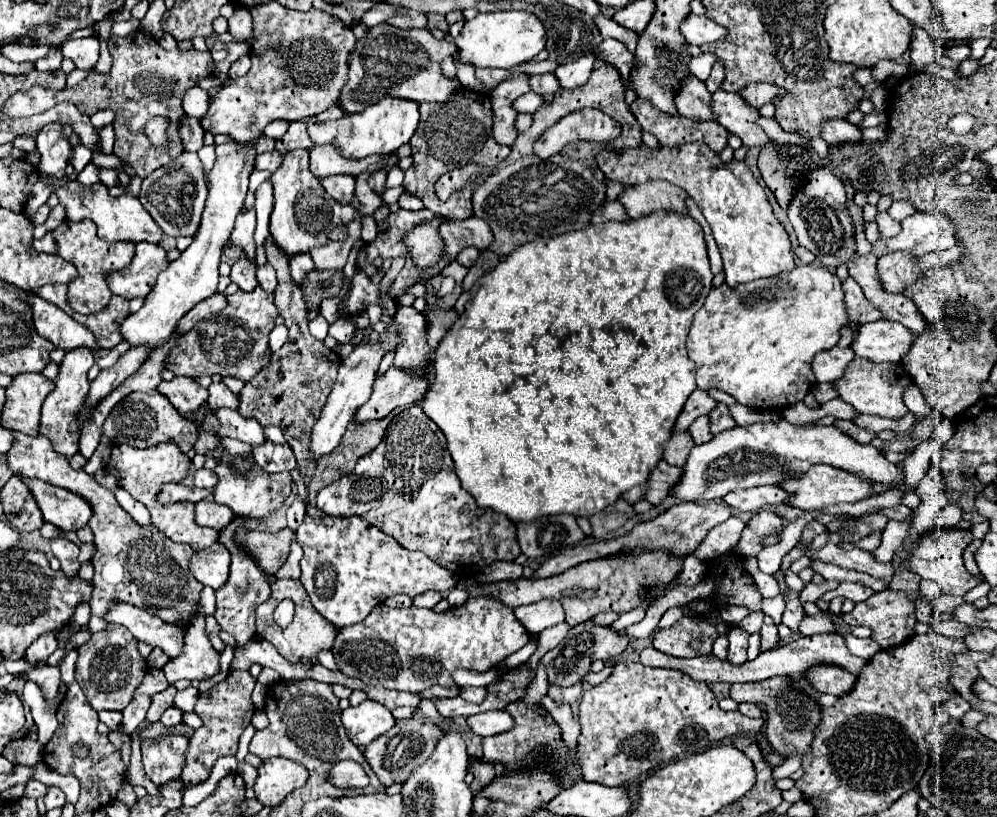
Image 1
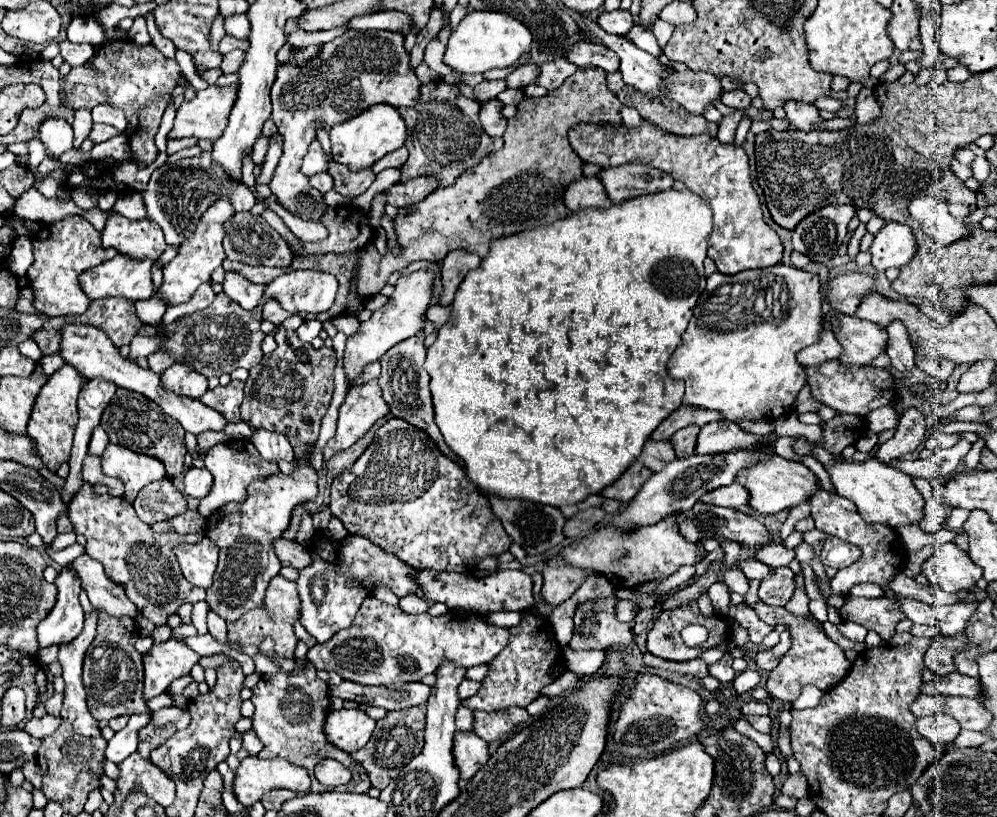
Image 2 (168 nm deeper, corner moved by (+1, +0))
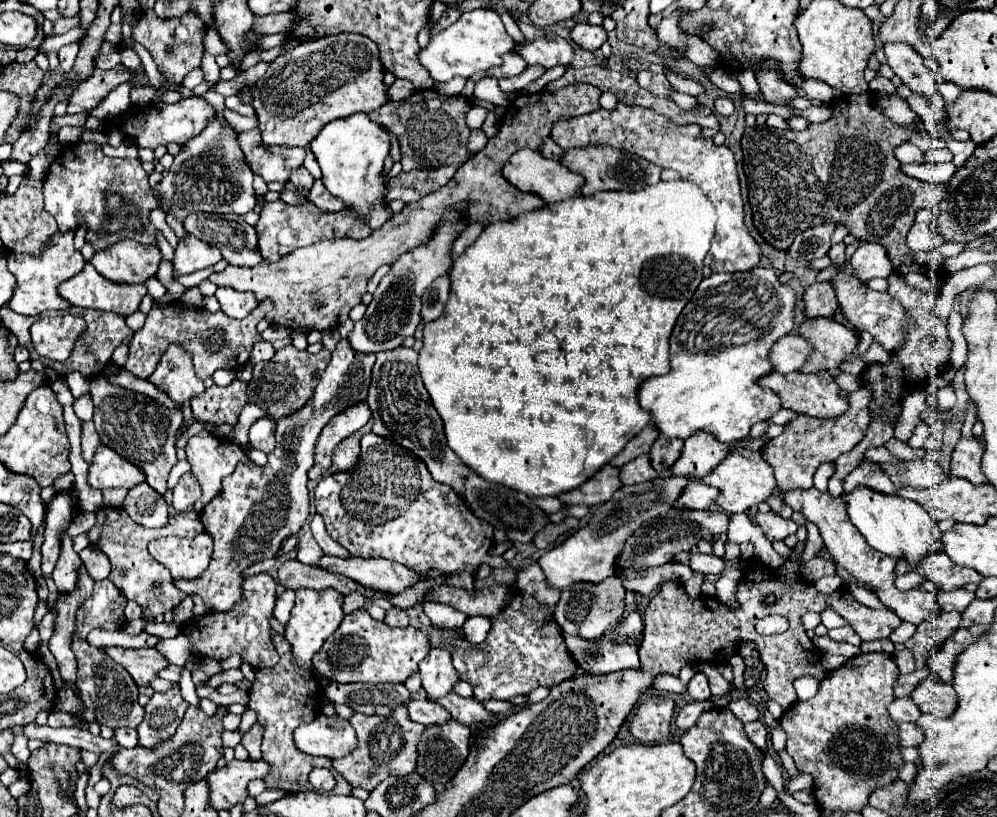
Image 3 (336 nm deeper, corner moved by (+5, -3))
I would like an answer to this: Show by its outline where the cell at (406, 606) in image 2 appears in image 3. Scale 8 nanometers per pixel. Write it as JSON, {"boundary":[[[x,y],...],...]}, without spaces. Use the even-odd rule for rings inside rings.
{"boundary":[[[395,608],[393,612],[387,612],[385,620],[383,620],[387,626],[397,626],[397,628],[405,628],[409,624],[409,616],[405,610],[401,608]]]}

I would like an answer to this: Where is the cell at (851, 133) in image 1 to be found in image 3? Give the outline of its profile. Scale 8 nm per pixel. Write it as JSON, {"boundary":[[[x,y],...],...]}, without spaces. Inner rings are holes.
{"boundary":[[[759,70],[755,72],[755,78],[759,82],[759,92],[765,96],[767,102],[783,106],[787,100],[797,96],[795,88],[787,84],[775,70]]]}

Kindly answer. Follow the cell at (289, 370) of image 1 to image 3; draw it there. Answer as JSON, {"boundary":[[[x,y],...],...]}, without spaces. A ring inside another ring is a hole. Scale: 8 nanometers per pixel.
{"boundary":[[[287,344],[283,350],[277,350],[269,362],[255,364],[253,380],[249,382],[249,402],[265,408],[269,418],[289,416],[289,412],[295,412],[313,396],[317,380],[321,378],[323,368],[327,368],[329,358],[331,352],[327,348],[323,348],[319,354],[309,354]]]}

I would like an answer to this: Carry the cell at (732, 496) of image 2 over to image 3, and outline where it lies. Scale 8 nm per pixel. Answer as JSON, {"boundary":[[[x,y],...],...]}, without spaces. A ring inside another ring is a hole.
{"boundary":[[[689,482],[681,496],[677,498],[677,502],[673,504],[675,508],[691,508],[691,510],[701,510],[701,508],[709,508],[709,504],[713,504],[713,500],[717,498],[717,490],[709,488],[707,484],[701,482]]]}

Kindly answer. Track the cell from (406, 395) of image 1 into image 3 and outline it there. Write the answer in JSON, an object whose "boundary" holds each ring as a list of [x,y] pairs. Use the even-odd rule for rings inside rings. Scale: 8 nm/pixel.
{"boundary":[[[361,402],[361,404],[355,404],[353,408],[347,408],[345,412],[341,412],[341,416],[335,416],[333,420],[329,420],[329,424],[323,428],[323,432],[315,444],[317,446],[315,464],[309,470],[311,480],[323,476],[331,468],[331,452],[335,450],[335,446],[341,440],[345,440],[347,436],[351,436],[353,432],[357,432],[359,428],[363,428],[369,418],[371,418],[369,406],[365,402]]]}

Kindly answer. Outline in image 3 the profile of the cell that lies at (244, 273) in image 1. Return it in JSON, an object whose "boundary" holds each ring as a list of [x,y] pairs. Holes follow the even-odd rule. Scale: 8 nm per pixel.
{"boundary":[[[217,288],[215,298],[229,318],[245,318],[257,306],[257,300],[251,292],[237,292],[233,288]]]}

